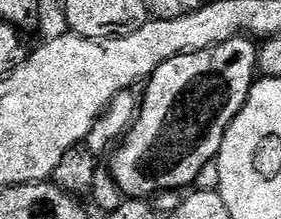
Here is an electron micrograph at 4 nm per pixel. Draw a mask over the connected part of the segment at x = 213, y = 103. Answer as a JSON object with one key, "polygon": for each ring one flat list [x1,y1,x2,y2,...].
{"polygon":[[240,35,207,50,176,56,156,68,144,85,145,97,140,97,133,128,120,141,116,149,118,152,113,158,112,183,117,191,125,198,149,200,160,192,173,192,176,188,188,189,193,186,188,184,195,183,201,171,216,161,231,122,247,102,259,72,258,55,258,45,250,37]]}

